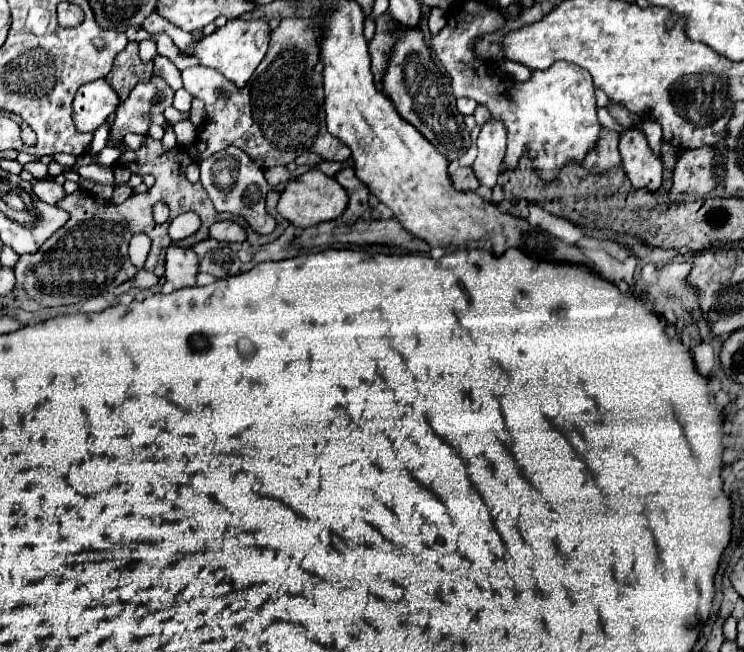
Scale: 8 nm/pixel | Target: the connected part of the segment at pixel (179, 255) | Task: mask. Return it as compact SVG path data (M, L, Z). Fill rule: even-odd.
M170 246L166 254L166 280L172 282L176 290L196 286L196 276L200 272L198 264L200 258L194 250Z

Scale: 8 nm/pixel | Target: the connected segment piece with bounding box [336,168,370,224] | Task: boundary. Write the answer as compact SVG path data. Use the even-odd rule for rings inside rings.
M344 168L342 172L336 174L336 180L346 188L348 196L350 196L350 204L346 208L346 212L342 214L342 220L348 224L348 222L356 222L366 210L370 210L370 204L368 204L368 188L356 178L354 174L354 168Z

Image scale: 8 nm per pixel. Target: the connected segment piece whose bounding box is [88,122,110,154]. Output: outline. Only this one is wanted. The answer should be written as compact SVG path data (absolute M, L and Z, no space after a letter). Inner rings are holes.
M108 122L102 126L102 128L98 128L96 132L94 132L94 142L92 142L92 146L90 146L90 154L94 152L100 152L104 146L106 146L106 138L108 138L108 132L110 132L110 126L108 126Z

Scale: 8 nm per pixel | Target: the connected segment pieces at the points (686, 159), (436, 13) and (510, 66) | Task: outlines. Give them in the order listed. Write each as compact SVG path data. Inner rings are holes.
M710 146L698 150L684 150L674 170L670 202L678 202L678 198L674 198L678 194L686 194L692 200L704 198L718 184L714 162L716 160Z
M432 8L432 14L428 18L428 26L432 34L438 34L442 30L442 26L446 26L446 12L440 8Z
M506 60L506 74L510 74L510 78L516 80L516 82L526 82L526 80L530 78L532 72L530 72L526 66L518 64L518 62L510 62L510 60Z

